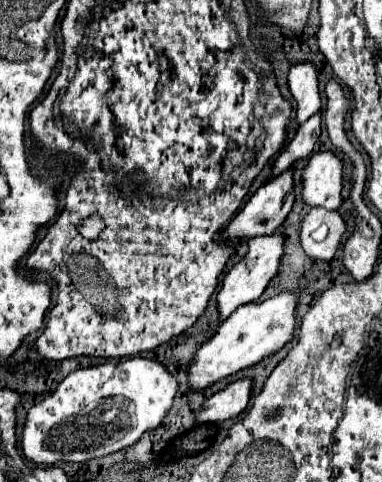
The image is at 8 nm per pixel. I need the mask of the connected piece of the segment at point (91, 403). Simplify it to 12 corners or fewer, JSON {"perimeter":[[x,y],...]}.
{"perimeter":[[133,356],[79,368],[29,410],[37,466],[133,446],[177,374]]}

